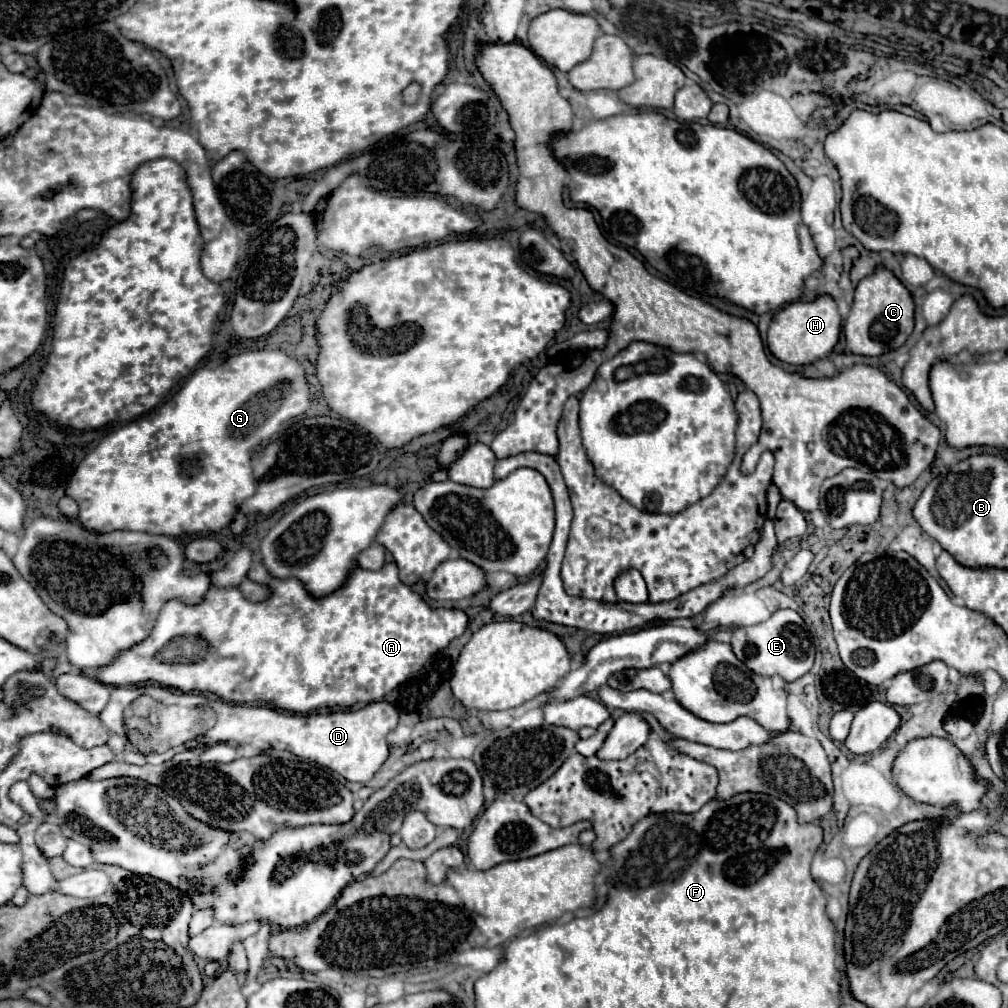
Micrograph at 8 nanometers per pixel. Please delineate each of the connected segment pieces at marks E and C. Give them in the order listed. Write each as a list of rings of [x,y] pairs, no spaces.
[[[780,609],[770,619],[752,627],[740,627],[732,633],[732,649],[736,657],[758,675],[780,675],[784,681],[796,681],[812,669],[814,645],[806,637],[804,619],[792,609]]]
[[[876,265],[874,273],[864,277],[856,285],[854,303],[850,307],[850,315],[844,325],[848,351],[860,355],[882,355],[886,351],[904,345],[912,329],[914,329],[914,301],[910,291],[888,267]]]

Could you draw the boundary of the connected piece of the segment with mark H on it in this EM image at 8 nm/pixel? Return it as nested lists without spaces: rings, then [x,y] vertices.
[[[824,293],[808,303],[796,301],[796,303],[782,307],[772,317],[766,343],[768,343],[768,349],[772,351],[772,355],[778,357],[780,361],[786,361],[792,365],[806,365],[806,363],[826,357],[834,349],[834,345],[838,343],[838,337],[840,337],[840,323],[842,323],[842,319],[840,319],[836,301]]]

